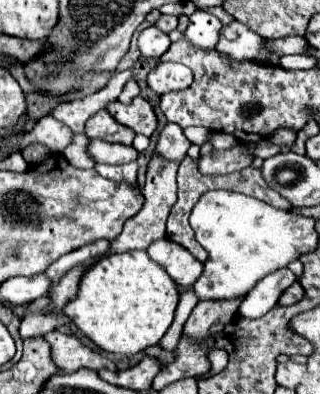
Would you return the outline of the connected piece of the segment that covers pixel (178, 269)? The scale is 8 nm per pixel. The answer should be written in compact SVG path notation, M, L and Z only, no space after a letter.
M161 238L155 244L151 244L151 248L147 248L147 254L155 262L159 262L181 288L193 286L203 272L203 263L191 256L183 246L167 238Z

